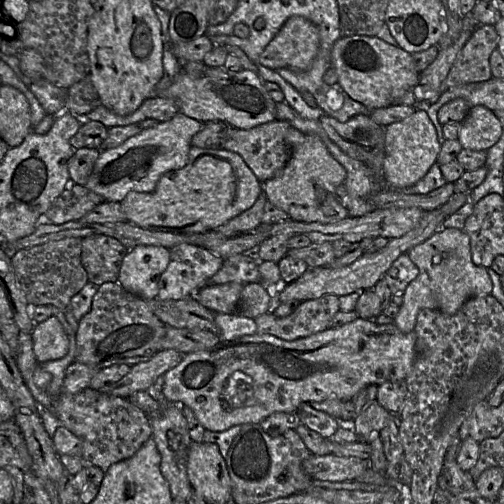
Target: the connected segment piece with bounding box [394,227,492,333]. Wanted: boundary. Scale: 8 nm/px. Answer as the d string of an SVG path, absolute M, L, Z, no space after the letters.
M440 227L426 241L414 246L408 255L418 267L419 274L404 291L403 304L394 319L394 324L403 333L414 331L421 309L434 309L453 315L468 299L492 292L487 268L473 263L470 238L462 229Z

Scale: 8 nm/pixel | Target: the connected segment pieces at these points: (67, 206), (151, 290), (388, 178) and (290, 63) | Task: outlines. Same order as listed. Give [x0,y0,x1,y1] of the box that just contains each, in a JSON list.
[[41,183,105,224],[118,245,170,300],[383,110,441,189],[259,16,320,69]]

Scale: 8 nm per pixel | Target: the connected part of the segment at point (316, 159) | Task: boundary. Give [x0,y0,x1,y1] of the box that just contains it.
[263,135,350,223]

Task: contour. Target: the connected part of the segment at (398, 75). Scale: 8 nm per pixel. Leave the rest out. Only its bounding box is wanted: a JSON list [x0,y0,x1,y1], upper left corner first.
[331,35,420,110]

